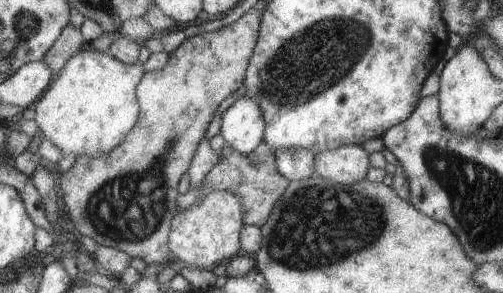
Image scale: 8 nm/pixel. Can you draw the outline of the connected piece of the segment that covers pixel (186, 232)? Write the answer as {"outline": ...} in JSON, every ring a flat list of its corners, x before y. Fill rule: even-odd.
{"outline":[[211,191,199,202,182,210,171,220,169,249,180,265,214,268,221,260,233,258,239,252,239,232,243,228,243,204,240,196,227,191]]}

